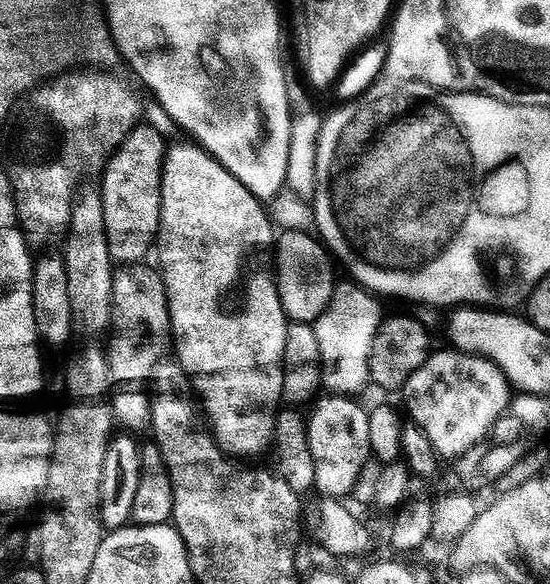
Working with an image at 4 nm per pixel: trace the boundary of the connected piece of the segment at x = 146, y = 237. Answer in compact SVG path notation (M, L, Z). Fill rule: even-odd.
M129 145L120 149L125 155L114 156L102 174L104 223L109 241L110 258L121 265L138 264L145 259L147 249L156 242L161 228L162 183L133 183L129 167Z

